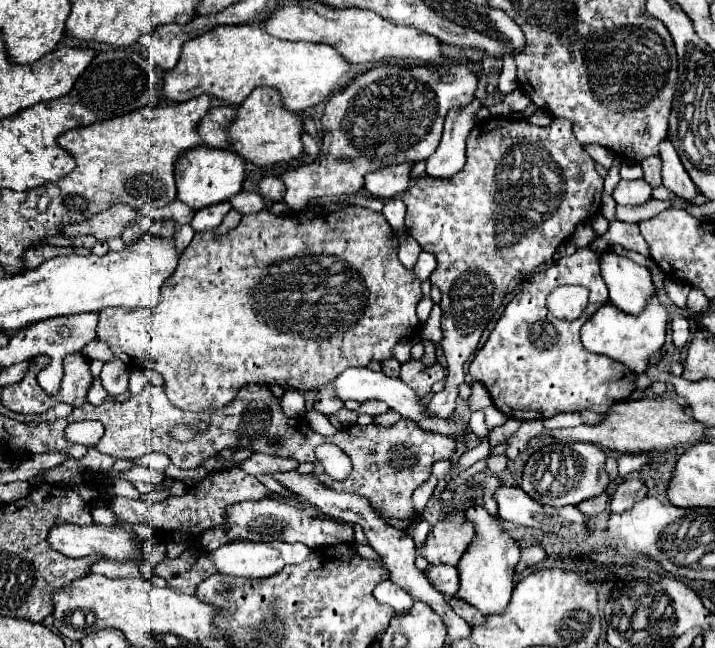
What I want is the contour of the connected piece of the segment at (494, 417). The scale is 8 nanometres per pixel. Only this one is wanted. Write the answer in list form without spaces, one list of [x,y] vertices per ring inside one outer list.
[[[494,405],[482,409],[486,423],[489,429],[493,429],[501,424],[504,424],[508,420],[508,416],[502,413],[500,410],[496,409]]]

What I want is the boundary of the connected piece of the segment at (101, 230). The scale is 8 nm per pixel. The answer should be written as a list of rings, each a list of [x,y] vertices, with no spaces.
[[[112,205],[110,209],[94,215],[92,219],[76,225],[68,225],[64,229],[66,237],[78,237],[78,235],[94,235],[98,241],[106,241],[110,237],[120,237],[128,223],[140,219],[140,211],[132,209],[130,205]]]

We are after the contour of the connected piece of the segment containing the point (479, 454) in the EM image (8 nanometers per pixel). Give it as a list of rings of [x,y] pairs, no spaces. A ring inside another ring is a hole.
[[[487,437],[476,447],[467,450],[459,459],[459,471],[471,467],[476,461],[486,458],[490,453],[490,445]]]

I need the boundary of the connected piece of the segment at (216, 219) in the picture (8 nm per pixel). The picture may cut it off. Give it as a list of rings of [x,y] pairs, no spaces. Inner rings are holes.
[[[229,201],[212,205],[212,207],[204,207],[196,211],[196,215],[190,221],[190,227],[194,231],[212,231],[222,223],[222,219],[231,209]]]

